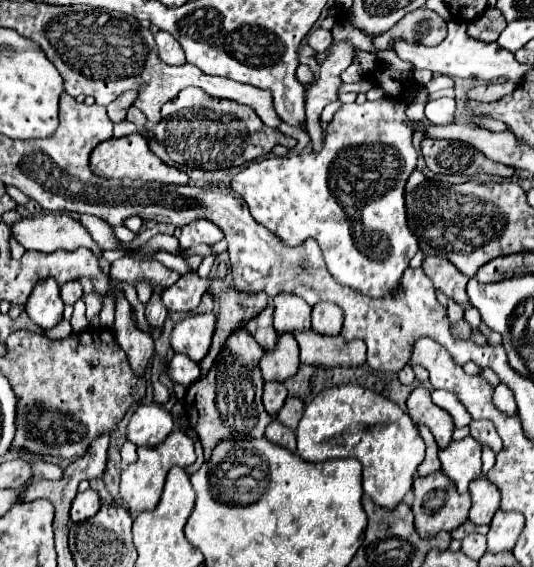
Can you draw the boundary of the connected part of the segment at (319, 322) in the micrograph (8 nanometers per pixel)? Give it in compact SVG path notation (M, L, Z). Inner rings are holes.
M319 302L313 306L311 328L325 336L337 336L343 324L343 310L333 302Z

